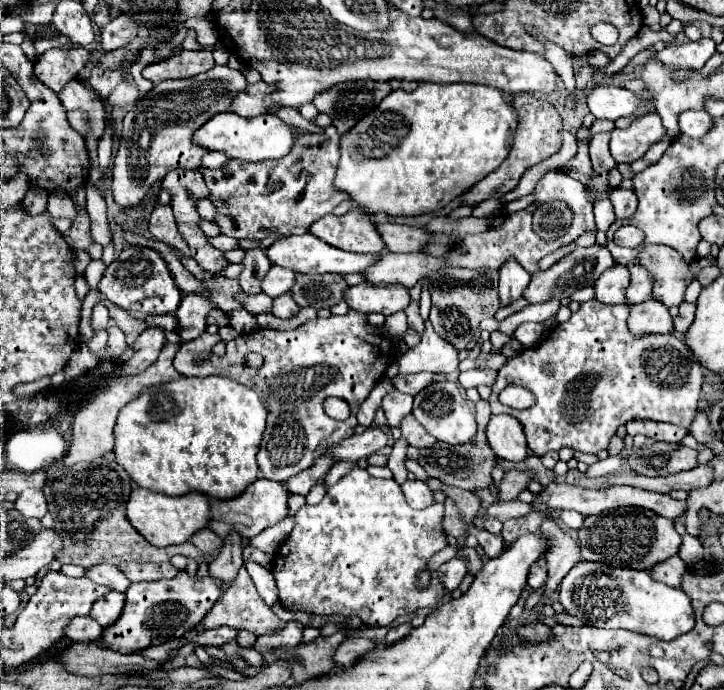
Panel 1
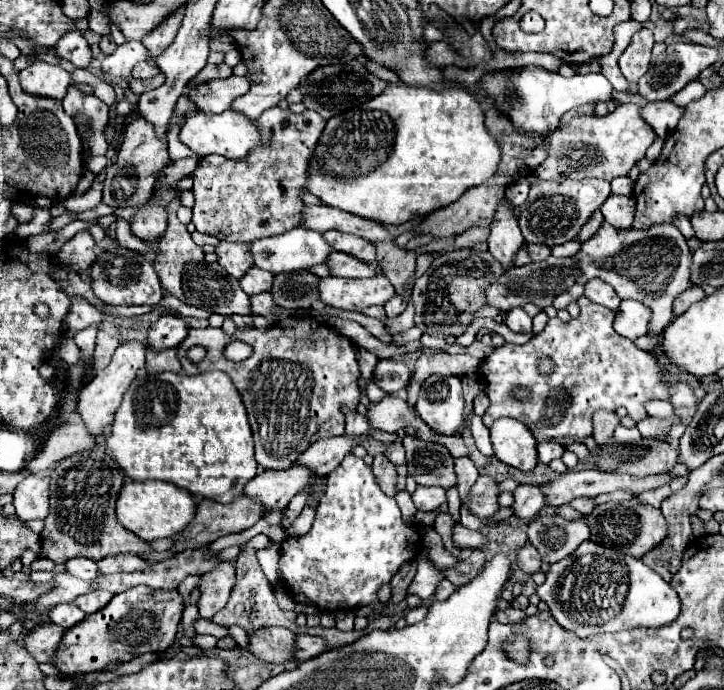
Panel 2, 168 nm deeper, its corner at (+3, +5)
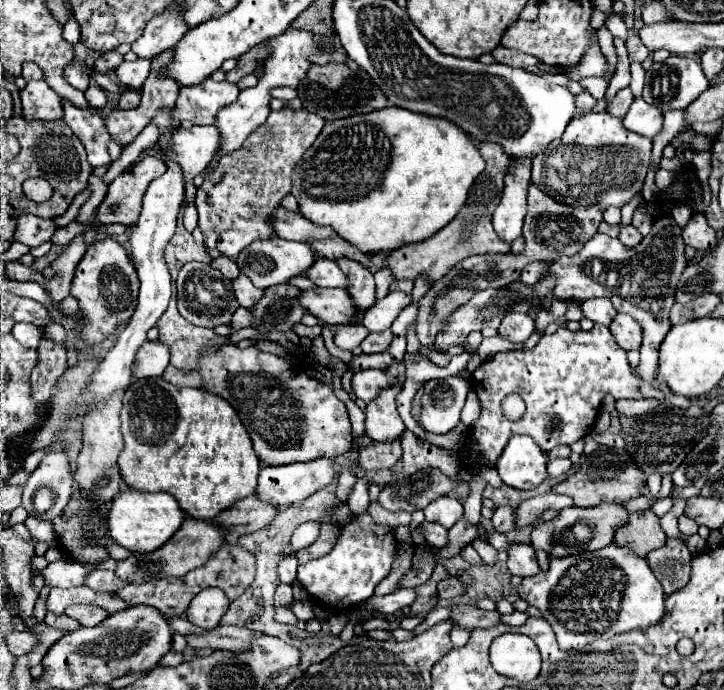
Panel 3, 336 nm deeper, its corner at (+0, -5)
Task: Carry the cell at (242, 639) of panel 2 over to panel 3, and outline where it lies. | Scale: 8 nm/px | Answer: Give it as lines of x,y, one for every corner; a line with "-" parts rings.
208,587
190,601
186,619
196,627
212,629
218,625
220,617
228,611
228,605
230,605
230,601
224,595
224,591
220,591
216,587

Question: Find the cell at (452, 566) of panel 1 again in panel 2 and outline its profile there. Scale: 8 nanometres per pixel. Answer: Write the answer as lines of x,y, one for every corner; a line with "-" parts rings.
423,555
423,557
419,557
417,575
415,575
413,583
409,585
409,593
419,595
421,599
429,599
443,579
445,579
445,575

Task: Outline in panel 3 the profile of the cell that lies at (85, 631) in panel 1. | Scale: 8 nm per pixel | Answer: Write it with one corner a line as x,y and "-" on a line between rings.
48,611
46,613
46,625
48,627
54,627
54,629
60,629
60,631
74,631
74,629
78,629
80,625
74,621
74,619
70,619
68,615
56,615
56,613
52,613
52,611

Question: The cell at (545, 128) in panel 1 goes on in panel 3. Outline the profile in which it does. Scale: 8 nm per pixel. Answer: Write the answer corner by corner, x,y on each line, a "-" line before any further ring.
480,143
480,153
482,153
482,159
486,161
486,169
470,187
466,205
458,211
458,215
430,239
412,243
412,245
404,245
400,249
394,249
388,255
384,267
390,269
390,273
396,281
400,281
400,279
414,281
420,275
420,277
428,279
430,283
436,283
444,275
448,275
448,271
456,263
460,263
466,257
482,255
482,253
510,253
510,245
506,245
492,229
492,211
498,205
500,191
504,187
504,175
508,171
512,157
508,157
504,153
504,149
496,143

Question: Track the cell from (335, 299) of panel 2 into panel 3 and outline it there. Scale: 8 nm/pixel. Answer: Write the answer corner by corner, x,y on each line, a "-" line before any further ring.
314,287
302,291
300,305
326,325
344,325
356,315
356,309
346,289

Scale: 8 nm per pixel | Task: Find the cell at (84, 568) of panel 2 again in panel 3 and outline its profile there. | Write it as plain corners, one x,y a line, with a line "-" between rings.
60,559
42,569
40,575
48,587
76,587
84,583
88,571
78,561

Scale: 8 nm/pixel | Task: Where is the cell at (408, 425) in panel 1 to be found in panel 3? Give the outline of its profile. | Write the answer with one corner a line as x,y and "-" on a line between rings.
398,381
396,387
388,387
380,391
380,395
366,405
366,425
364,431
374,441
394,441
402,435
404,423
396,409
396,395
400,393
402,383

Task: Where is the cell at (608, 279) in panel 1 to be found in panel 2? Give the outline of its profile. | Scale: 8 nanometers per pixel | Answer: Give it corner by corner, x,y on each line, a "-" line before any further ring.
591,279
591,281
585,283
585,297
589,297
591,301
595,301
599,305
605,305
613,311
617,311
619,303
621,303
615,289
611,285
607,285
605,281
601,281
601,279

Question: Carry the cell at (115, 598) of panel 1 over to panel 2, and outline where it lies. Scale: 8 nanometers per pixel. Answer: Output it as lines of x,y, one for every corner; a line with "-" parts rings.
91,591
91,593
87,593
87,595
77,597
77,599
75,599
75,605
77,605
81,611
85,611
87,615
91,615
91,613
101,611
111,599
113,599
113,593
109,593
109,591

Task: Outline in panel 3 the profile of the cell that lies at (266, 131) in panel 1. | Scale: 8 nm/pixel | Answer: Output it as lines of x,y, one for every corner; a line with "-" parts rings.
194,125
192,129
176,129
176,135
172,135
172,143
168,143
168,147
160,147
160,151
166,157
172,155
174,159
176,153
176,163
180,163
180,169
184,171
185,192
189,199
195,200
197,193
197,188
193,184
194,177
206,171
218,147
220,135
214,125

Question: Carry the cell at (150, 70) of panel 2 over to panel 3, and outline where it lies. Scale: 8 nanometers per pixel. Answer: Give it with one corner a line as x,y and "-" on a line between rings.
136,59
132,63
122,61
114,73
126,87
142,87
142,83
150,73
150,61
148,59

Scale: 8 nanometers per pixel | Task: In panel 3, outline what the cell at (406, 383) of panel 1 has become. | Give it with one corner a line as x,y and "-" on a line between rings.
368,369
352,375
352,391
364,403
370,403
372,399
376,399
382,387
392,387
394,383
396,383
396,377
390,377
384,369

